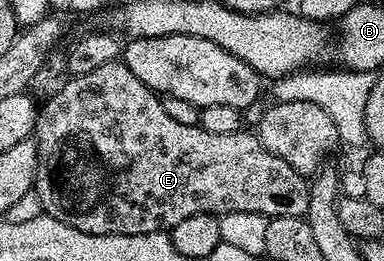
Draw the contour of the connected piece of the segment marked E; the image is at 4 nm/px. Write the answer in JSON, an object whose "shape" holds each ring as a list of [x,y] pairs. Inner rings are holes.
{"shape":[[[119,60],[104,64],[101,68],[94,69],[87,74],[75,74],[67,80],[64,88],[41,103],[38,111],[38,122],[34,126],[32,135],[38,143],[38,171],[34,177],[33,191],[39,194],[43,211],[50,214],[56,220],[76,228],[80,232],[89,234],[157,234],[159,232],[173,231],[180,220],[188,220],[188,216],[197,214],[213,214],[221,216],[232,212],[256,212],[265,218],[276,216],[296,216],[305,218],[308,212],[308,200],[310,199],[310,183],[307,175],[296,172],[280,156],[272,156],[264,144],[260,144],[257,133],[239,132],[228,136],[216,136],[216,132],[208,132],[197,124],[187,126],[172,120],[164,110],[161,97],[155,91],[149,90],[139,78],[130,71],[125,61]]]}

